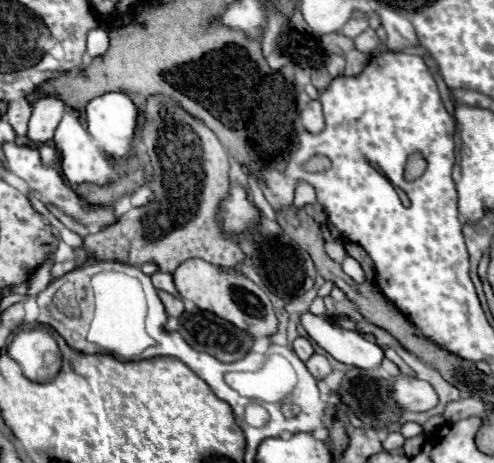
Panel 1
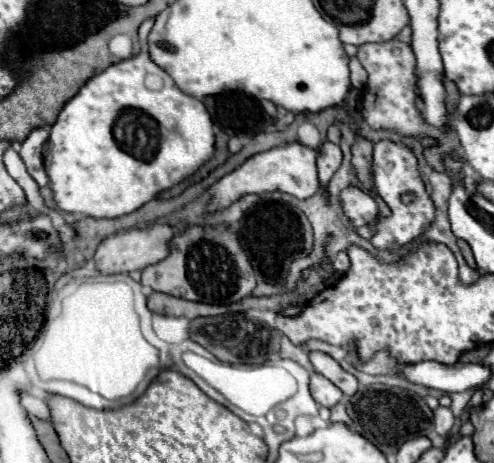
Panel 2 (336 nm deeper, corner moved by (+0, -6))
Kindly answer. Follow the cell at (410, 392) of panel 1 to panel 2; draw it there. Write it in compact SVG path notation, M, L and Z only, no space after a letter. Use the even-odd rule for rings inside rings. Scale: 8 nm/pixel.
M440 406L438 410L434 410L434 424L436 424L436 434L446 438L450 428L454 426L454 414L450 412L450 408Z

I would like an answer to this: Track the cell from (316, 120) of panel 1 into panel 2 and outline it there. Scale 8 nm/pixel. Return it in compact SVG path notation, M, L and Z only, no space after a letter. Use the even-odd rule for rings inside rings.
M324 142L322 148L318 150L318 176L320 176L320 186L326 186L332 174L340 168L342 164L342 150L340 146L332 142Z

